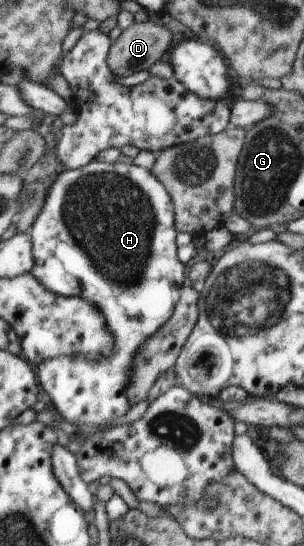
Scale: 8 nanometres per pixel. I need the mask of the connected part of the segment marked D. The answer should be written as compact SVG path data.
M134 22L111 45L107 64L116 77L146 71L170 51L171 43L172 32L163 24Z

